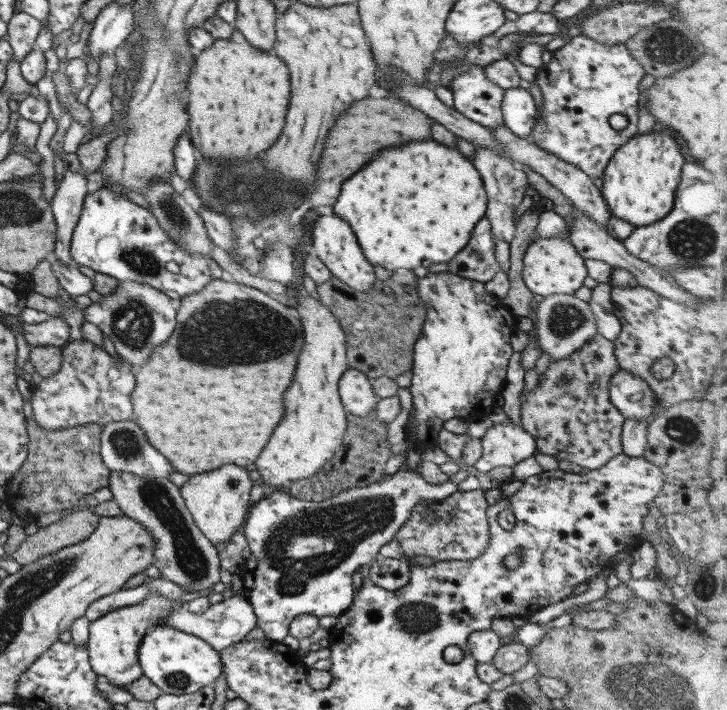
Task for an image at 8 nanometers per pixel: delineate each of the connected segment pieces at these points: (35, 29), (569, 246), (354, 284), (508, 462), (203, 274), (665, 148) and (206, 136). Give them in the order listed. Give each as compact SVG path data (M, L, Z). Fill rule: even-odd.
M24 11L12 15L5 36L13 48L10 61L20 63L33 51L39 32L43 29L40 23L37 18Z
M552 237L534 240L525 250L523 258L523 279L533 294L547 297L551 294L574 294L588 276L585 258L582 258L570 240Z
M339 214L320 215L314 222L311 233L311 251L330 269L334 277L344 281L348 286L360 292L366 292L378 279L374 267L364 256L352 227Z
M513 422L494 424L480 440L482 454L475 466L480 474L489 473L496 466L508 466L511 470L537 450L534 438Z
M104 187L87 194L82 214L71 238L70 254L75 266L88 266L95 270L97 276L107 274L120 283L136 281L149 284L152 288L165 292L176 305L183 296L201 291L206 284L214 279L220 279L223 274L223 270L212 257L190 254L181 244L173 242L149 209L138 206L127 198L122 198L120 193Z
M650 131L641 135L636 134L619 146L605 168L600 190L612 216L631 222L635 228L654 224L665 217L674 206L676 189L680 184L681 175L685 173L682 168L687 168L687 162L686 164L684 162L686 159L682 156L678 142L674 142L674 138L664 132Z
M238 30L232 33L230 38L215 39L213 43L202 50L199 54L196 54L192 61L191 71L187 80L187 113L190 114L190 134L192 134L192 144L200 150L202 156L206 158L224 158L224 160L234 160L234 158L248 158L248 156L256 156L260 154L262 150L270 148L274 144L274 140L280 136L282 128L284 128L284 118L286 118L286 112L288 112L288 104L290 104L290 76L288 76L288 66L284 64L284 61L280 60L274 52L262 52L262 50L256 50L252 48L251 42L244 38L244 35Z

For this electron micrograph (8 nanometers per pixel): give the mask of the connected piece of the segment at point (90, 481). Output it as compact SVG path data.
M32 418L26 421L28 432L27 458L20 470L12 476L12 480L6 483L3 502L11 506L12 511L20 518L29 518L29 522L35 522L39 514L49 512L71 512L82 507L81 500L84 495L92 494L99 488L109 485L110 472L104 462L100 452L101 436L103 426L96 423L80 425L64 430L44 430L40 428Z

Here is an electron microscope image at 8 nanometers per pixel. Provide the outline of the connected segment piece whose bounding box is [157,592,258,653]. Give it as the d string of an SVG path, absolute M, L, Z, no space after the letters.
M239 592L227 593L222 602L210 605L210 608L202 614L190 612L186 601L183 601L181 608L171 610L165 618L161 618L161 622L157 625L168 625L182 632L199 636L202 640L208 642L214 650L221 653L225 648L243 640L244 636L256 627L257 624L257 616L252 603L249 601L249 597L245 592Z

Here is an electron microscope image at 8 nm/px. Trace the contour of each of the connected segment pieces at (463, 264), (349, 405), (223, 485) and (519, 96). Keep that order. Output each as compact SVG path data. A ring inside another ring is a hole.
M484 216L476 223L467 245L447 262L449 272L481 283L492 280L501 268L494 256L495 242L490 221Z
M348 368L344 371L339 380L339 395L347 413L364 418L377 408L379 399L371 381L361 370Z
M224 464L222 468L212 470L210 474L192 475L191 480L182 485L179 491L200 532L213 545L226 544L228 540L232 540L232 536L236 532L240 532L243 528L246 512L250 507L248 500L250 500L250 490L252 490L253 484L246 468L236 466L236 464L234 466Z
M522 87L508 88L501 100L503 123L517 136L531 140L537 119L537 108L530 91Z

